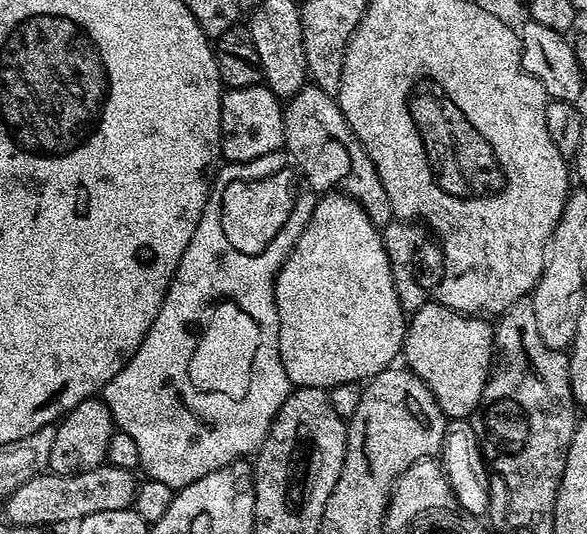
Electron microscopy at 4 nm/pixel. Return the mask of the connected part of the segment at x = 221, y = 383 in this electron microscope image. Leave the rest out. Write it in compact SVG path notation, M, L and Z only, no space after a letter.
M277 153L258 157L249 163L228 163L217 170L216 177L212 180L212 191L206 201L206 209L198 221L198 229L194 229L194 237L190 237L190 245L186 245L186 253L182 253L182 261L174 273L166 297L162 301L162 309L158 309L158 317L154 317L154 325L150 325L150 329L146 333L142 345L134 353L134 357L130 357L127 365L103 389L102 398L112 411L115 426L119 430L130 433L130 437L134 437L134 445L138 445L140 467L142 471L145 471L143 474L154 481L162 481L162 485L170 485L174 489L185 487L206 477L206 473L214 473L225 467L227 463L235 463L241 457L248 457L259 451L268 435L268 430L276 420L278 409L282 409L286 397L293 390L294 385L288 379L287 373L284 372L278 345L276 274L280 271L280 266L288 259L288 254L292 251L292 245L296 242L300 231L286 229L284 235L280 235L280 241L277 241L275 245L269 245L268 251L262 252L260 259L244 259L244 255L236 255L236 251L232 251L232 247L228 247L228 238L224 236L224 231L220 231L220 207L224 207L224 203L220 203L220 195L228 195L228 179L264 179L264 175L272 175L272 171L278 170L285 161L285 156Z

